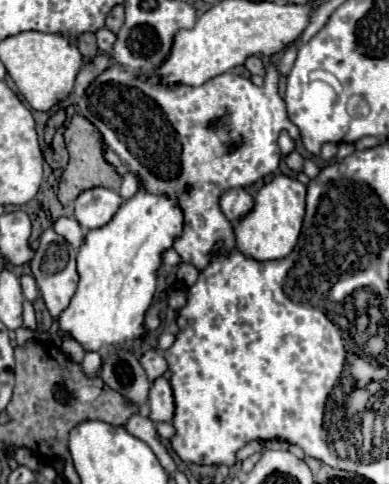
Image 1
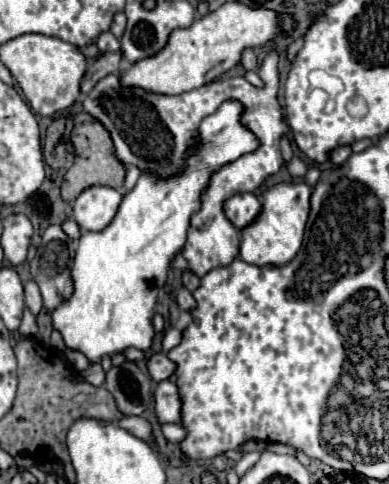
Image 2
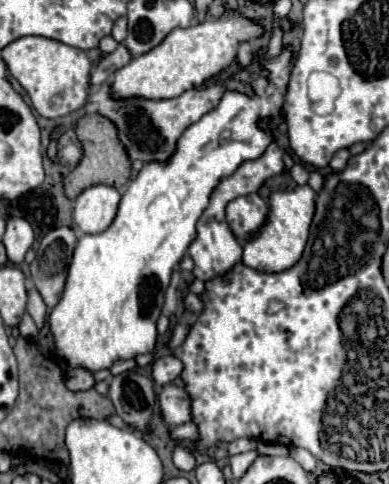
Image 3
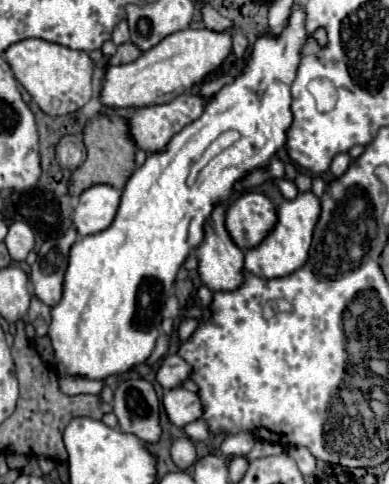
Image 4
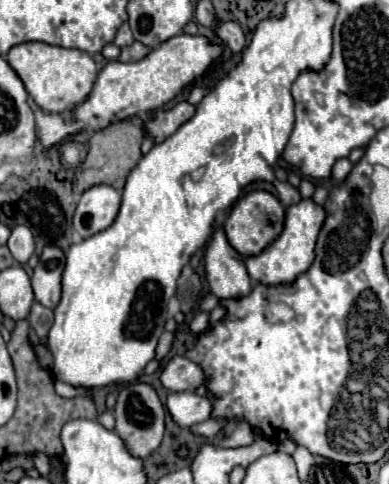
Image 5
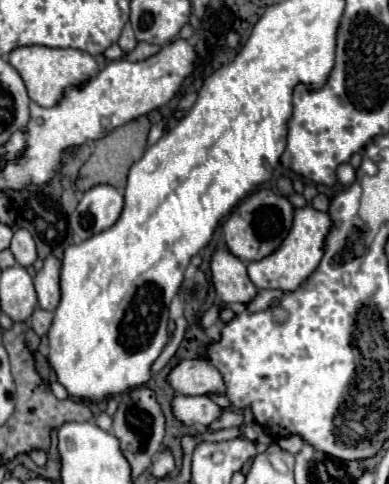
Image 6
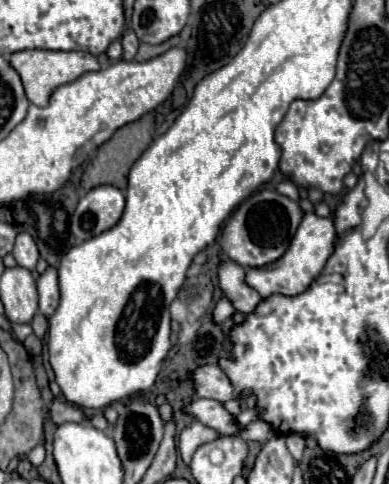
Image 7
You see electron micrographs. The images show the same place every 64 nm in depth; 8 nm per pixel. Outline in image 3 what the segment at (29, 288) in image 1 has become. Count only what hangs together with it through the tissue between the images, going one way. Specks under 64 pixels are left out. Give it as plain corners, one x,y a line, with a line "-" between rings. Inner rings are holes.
32,288
28,292
28,314
32,316
32,320
36,322
36,326
42,330
44,324
46,324
46,314
48,314
48,308
42,300
42,296

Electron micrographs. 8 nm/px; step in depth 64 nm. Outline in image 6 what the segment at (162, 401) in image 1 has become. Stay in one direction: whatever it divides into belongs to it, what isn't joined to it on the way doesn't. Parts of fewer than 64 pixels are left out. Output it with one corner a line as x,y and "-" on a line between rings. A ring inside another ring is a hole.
174,396
174,416
188,426
210,426
222,416
220,406
208,396

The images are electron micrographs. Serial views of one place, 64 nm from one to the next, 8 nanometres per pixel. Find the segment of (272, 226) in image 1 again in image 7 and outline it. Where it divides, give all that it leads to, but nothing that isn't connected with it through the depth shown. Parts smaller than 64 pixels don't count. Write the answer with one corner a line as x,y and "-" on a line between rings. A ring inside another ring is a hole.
304,214
300,228
298,228
296,236
292,238
292,244
286,250
286,254
280,260
276,260
274,264
268,264
264,268
250,268
246,272
246,284
250,288
254,288
264,300
272,294
298,296
300,292
304,292
304,288
308,288
308,284
312,284
316,280
316,276
320,276
320,272
324,270
324,264
328,262
328,258
334,252
334,246
336,246
336,230
334,230
332,218

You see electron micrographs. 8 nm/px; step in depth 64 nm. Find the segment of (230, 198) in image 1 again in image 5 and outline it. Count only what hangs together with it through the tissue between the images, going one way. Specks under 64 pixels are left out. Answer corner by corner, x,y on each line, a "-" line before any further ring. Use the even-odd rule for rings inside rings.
254,190
244,194
234,204
224,222
224,232
232,248
236,248
236,252
240,252
242,256
258,256
280,236
280,232
284,230
284,220
286,220
286,206
274,194
266,190

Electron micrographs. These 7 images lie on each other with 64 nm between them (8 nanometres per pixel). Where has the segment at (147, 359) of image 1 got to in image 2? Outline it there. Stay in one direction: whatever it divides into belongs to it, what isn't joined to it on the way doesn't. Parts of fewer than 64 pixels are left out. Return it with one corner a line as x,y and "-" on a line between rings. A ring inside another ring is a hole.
154,354
152,358
148,358
148,372
152,376
152,380
158,384
162,380
168,380
174,372
176,372
176,364
164,354

